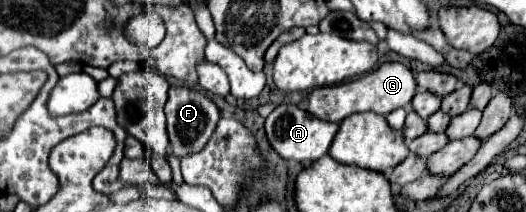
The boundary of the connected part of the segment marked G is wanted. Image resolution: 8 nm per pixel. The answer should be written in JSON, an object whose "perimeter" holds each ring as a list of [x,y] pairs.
{"perimeter":[[[386,61],[382,63],[376,71],[370,71],[354,81],[342,83],[342,85],[332,85],[326,89],[314,89],[314,93],[308,95],[308,111],[314,113],[320,119],[340,123],[346,117],[362,111],[374,111],[380,115],[388,115],[398,107],[408,107],[412,103],[412,97],[416,93],[416,79],[414,73],[398,61]]]}

